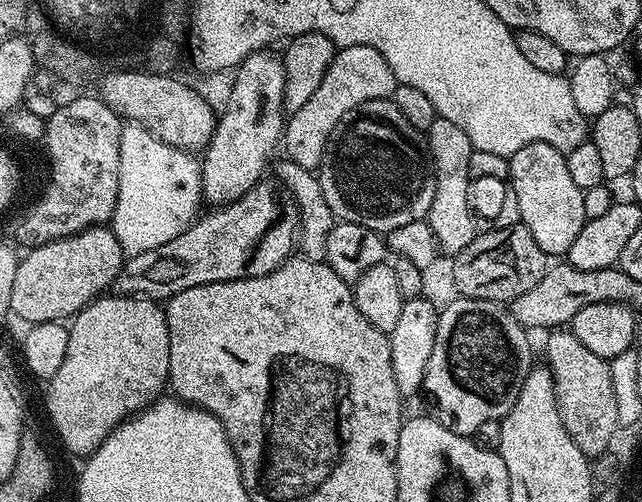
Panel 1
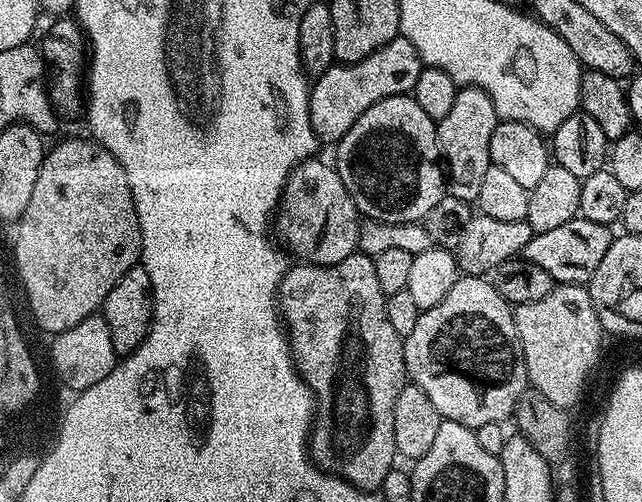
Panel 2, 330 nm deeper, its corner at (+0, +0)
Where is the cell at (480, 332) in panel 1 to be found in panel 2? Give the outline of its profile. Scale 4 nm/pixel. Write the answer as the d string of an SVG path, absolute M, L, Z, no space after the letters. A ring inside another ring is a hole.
M461 275L454 286L450 286L450 294L446 294L438 306L423 309L414 331L403 337L407 379L426 390L426 398L434 402L434 410L438 410L441 418L475 430L487 423L507 421L506 418L513 415L516 403L530 388L522 342L518 338L518 326L512 317L513 311L513 305L502 298L495 283L483 276Z

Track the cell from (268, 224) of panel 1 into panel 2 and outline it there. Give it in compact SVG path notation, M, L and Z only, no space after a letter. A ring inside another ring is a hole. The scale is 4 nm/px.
M313 158L311 160L304 160L292 169L290 175L288 175L287 182L284 183L284 195L278 205L278 220L280 216L280 236L288 243L287 251L291 253L295 259L300 262L307 262L310 264L333 264L334 262L342 262L342 258L352 255L357 251L360 246L360 225L362 223L362 217L360 211L354 206L354 198L350 198L350 194L346 190L346 186L342 186L342 178L338 178L335 167L331 163L323 164L320 158Z

